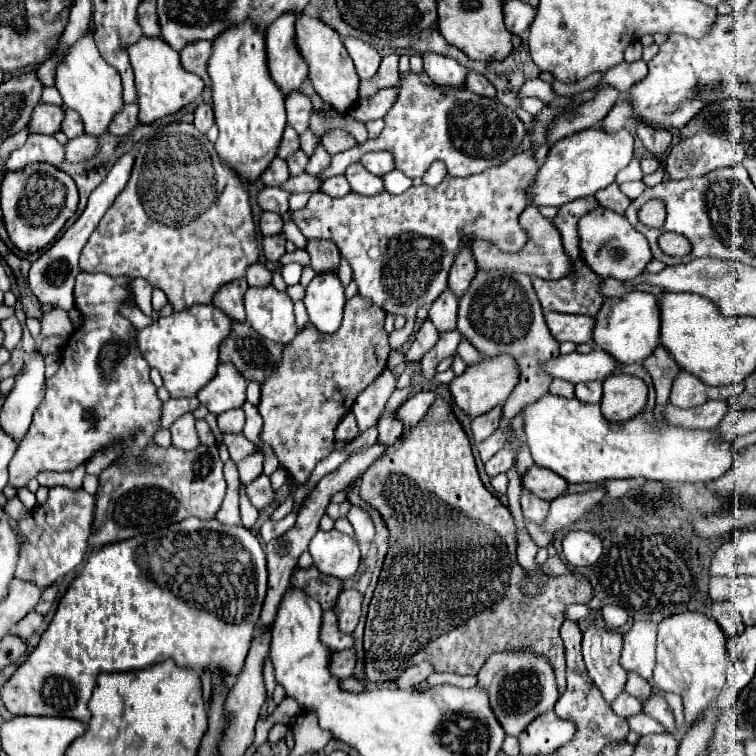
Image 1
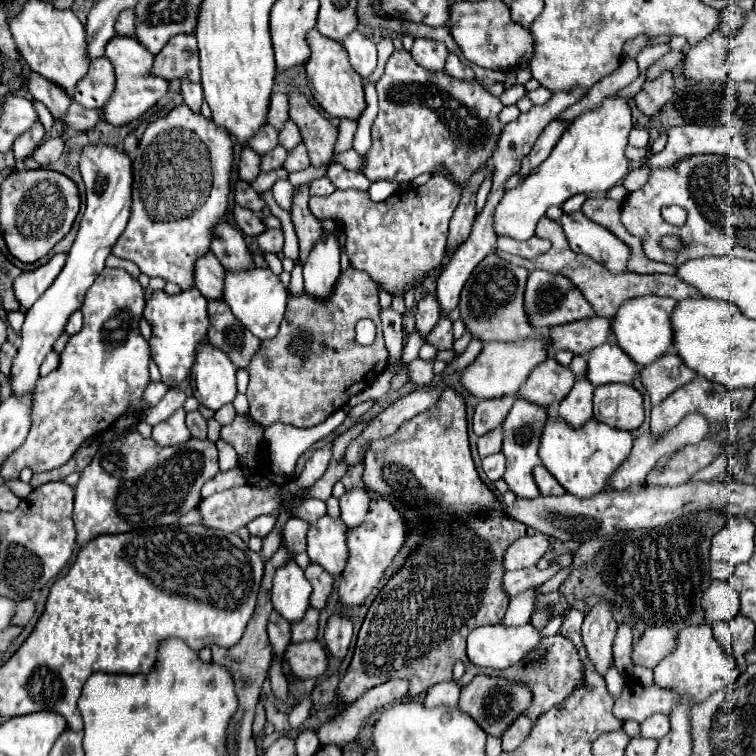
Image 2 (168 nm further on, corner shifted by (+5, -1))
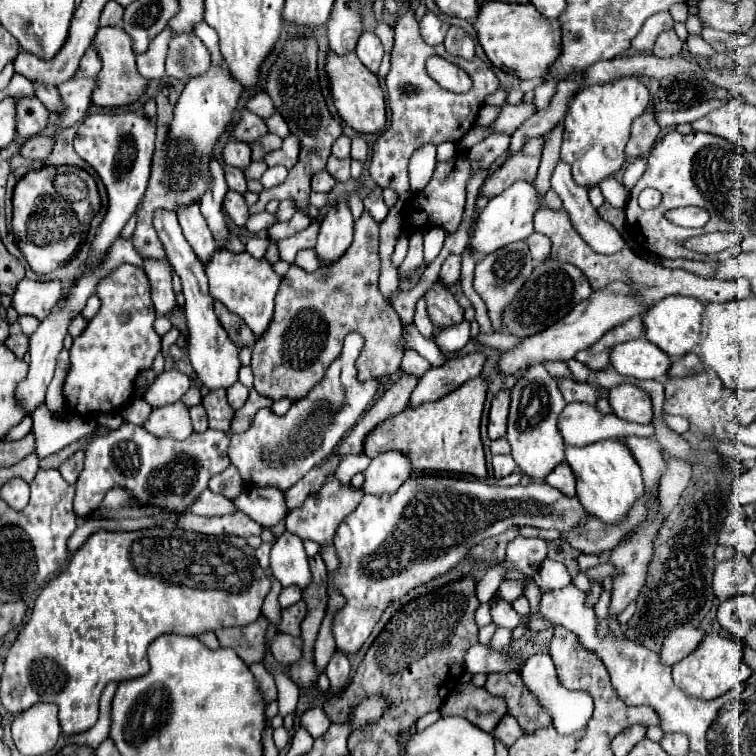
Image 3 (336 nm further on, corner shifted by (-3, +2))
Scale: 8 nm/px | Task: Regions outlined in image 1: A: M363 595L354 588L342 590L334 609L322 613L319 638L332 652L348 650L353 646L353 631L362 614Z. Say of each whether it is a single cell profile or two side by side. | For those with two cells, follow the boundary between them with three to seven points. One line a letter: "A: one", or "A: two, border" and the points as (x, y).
A: two, border (334, 609), (339, 629), (344, 633), (351, 634)

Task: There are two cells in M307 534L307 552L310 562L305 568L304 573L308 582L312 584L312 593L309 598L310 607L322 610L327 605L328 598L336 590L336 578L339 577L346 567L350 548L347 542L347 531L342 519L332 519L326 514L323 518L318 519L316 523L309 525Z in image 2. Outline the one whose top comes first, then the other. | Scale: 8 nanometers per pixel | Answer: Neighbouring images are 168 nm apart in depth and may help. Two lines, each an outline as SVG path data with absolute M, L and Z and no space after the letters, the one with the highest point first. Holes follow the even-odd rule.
M326 514L309 525L307 552L310 562L321 565L332 577L339 577L346 567L350 548L342 519L332 519Z
M309 563L304 573L313 588L309 598L310 607L319 610L324 609L331 593L336 590L336 578L327 573L321 565L314 563Z

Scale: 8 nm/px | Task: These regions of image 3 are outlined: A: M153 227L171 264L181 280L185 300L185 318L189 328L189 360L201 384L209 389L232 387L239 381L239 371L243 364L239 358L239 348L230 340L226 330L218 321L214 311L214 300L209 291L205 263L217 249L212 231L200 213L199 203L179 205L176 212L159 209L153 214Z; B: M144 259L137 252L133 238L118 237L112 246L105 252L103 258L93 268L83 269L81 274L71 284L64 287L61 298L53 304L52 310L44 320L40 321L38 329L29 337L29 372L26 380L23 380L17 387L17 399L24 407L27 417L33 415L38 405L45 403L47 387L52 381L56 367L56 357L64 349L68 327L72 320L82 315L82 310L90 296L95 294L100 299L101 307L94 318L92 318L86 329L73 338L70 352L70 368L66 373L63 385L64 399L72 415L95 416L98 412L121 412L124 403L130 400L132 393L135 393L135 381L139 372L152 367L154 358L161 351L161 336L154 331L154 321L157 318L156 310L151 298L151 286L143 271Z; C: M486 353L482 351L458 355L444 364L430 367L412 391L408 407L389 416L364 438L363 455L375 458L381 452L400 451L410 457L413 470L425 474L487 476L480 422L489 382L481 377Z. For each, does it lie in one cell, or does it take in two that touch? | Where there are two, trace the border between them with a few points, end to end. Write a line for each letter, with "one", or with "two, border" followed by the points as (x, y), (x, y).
A: two, border (175, 212), (185, 239), (192, 251), (204, 263)
B: two, border (142, 269), (129, 262), (120, 264), (98, 284), (96, 287), (97, 294)
C: two, border (480, 376), (478, 375), (464, 381), (439, 399), (424, 401), (415, 406), (408, 407)

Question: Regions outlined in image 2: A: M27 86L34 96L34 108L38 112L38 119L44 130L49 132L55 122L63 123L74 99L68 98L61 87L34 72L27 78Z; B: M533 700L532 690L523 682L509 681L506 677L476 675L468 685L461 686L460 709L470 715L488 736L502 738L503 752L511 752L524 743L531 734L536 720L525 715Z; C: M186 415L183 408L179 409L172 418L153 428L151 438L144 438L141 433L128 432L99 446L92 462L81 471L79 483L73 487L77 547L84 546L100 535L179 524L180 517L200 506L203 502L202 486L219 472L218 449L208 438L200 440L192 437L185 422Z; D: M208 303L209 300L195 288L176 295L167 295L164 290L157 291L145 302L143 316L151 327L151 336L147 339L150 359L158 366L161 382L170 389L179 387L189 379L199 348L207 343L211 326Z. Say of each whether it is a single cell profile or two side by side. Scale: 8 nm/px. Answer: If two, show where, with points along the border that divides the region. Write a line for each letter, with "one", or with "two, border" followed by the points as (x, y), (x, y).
A: two, border (34, 100), (42, 103), (55, 121)
B: two, border (524, 714), (522, 713), (511, 724), (502, 737)
C: two, border (192, 437), (178, 445), (163, 445), (151, 438)
D: one

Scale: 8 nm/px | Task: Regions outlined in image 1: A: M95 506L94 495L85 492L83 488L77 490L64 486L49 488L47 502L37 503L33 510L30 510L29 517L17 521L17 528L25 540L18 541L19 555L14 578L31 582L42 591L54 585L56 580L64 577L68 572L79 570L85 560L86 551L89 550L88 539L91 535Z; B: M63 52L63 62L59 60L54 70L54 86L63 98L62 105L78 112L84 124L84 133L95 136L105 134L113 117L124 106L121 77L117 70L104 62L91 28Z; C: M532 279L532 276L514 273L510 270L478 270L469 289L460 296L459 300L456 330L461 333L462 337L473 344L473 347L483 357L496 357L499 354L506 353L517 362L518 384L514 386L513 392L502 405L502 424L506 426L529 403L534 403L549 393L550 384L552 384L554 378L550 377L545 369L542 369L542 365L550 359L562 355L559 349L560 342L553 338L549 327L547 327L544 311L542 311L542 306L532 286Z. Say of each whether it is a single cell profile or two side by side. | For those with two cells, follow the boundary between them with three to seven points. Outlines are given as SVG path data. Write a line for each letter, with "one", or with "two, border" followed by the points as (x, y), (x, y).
A: one
B: one
C: one

